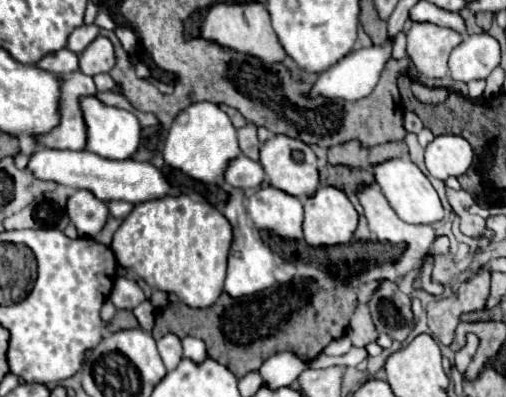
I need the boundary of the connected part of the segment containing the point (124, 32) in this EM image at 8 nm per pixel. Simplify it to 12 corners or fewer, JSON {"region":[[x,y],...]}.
{"region":[[117,27],[119,37],[127,53],[135,51],[137,35],[129,27]]}

